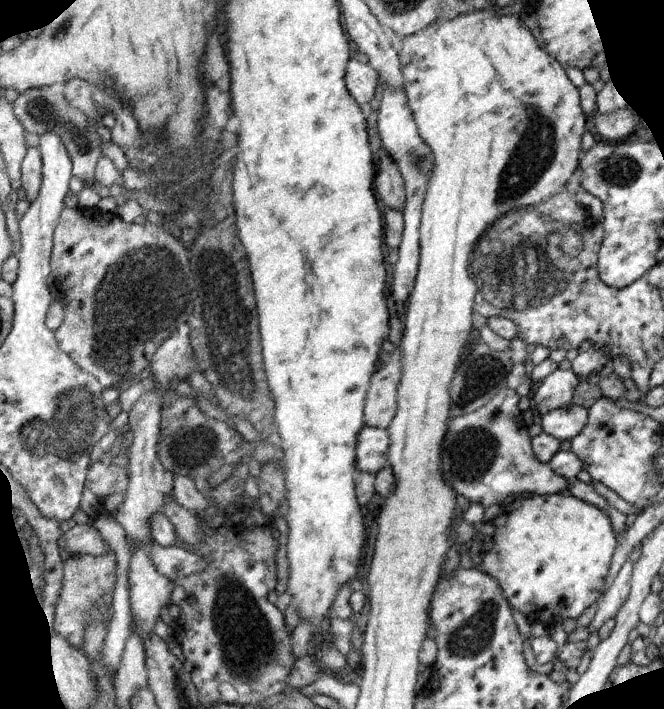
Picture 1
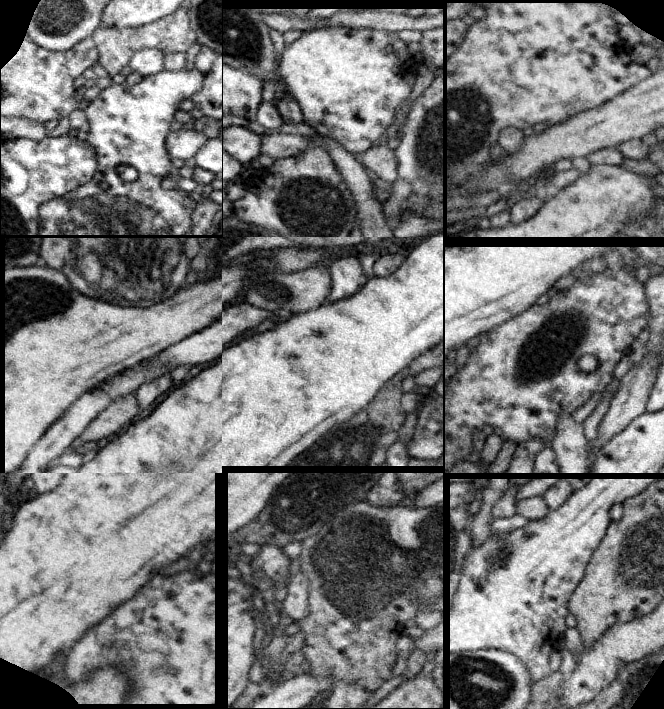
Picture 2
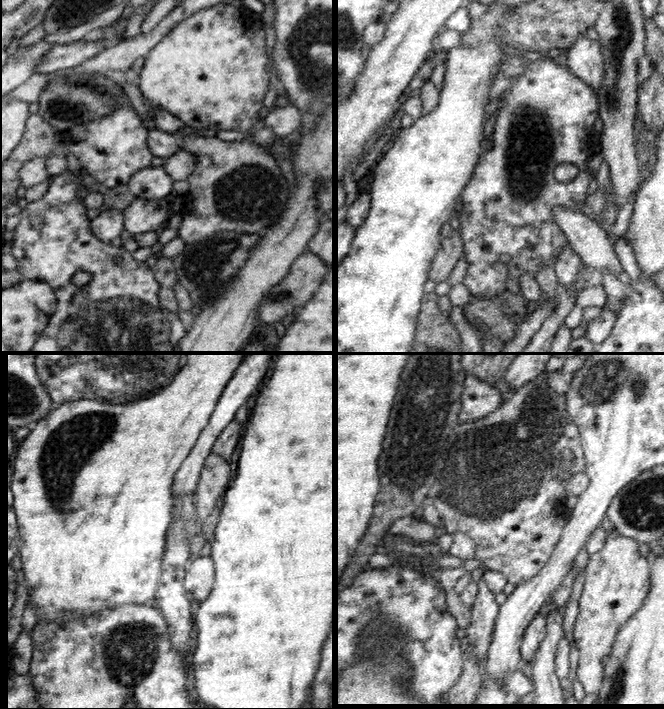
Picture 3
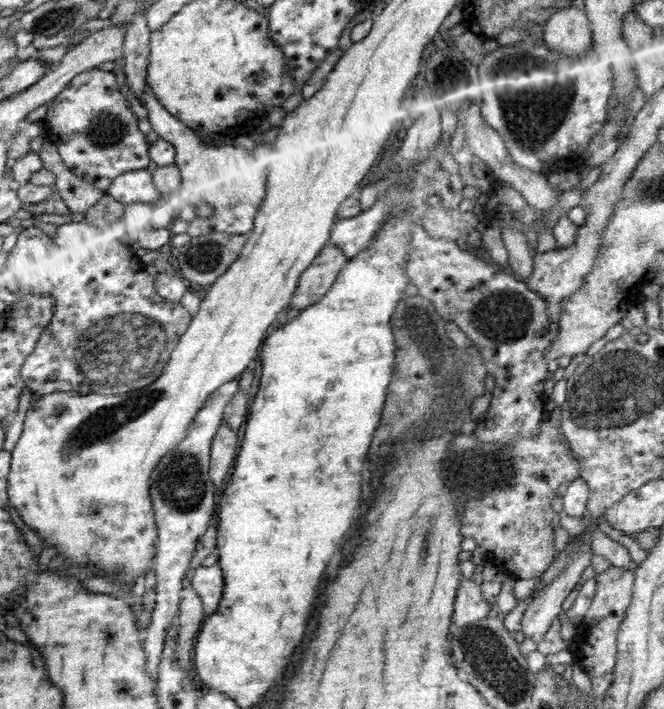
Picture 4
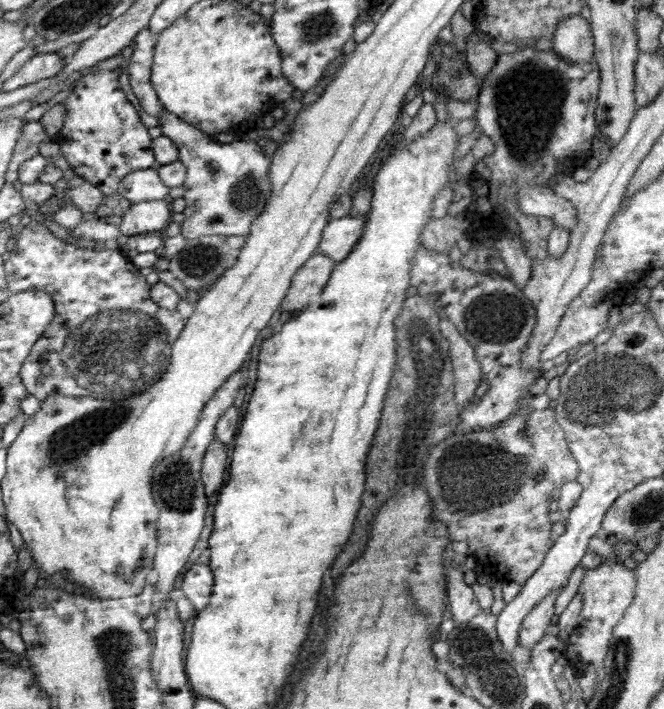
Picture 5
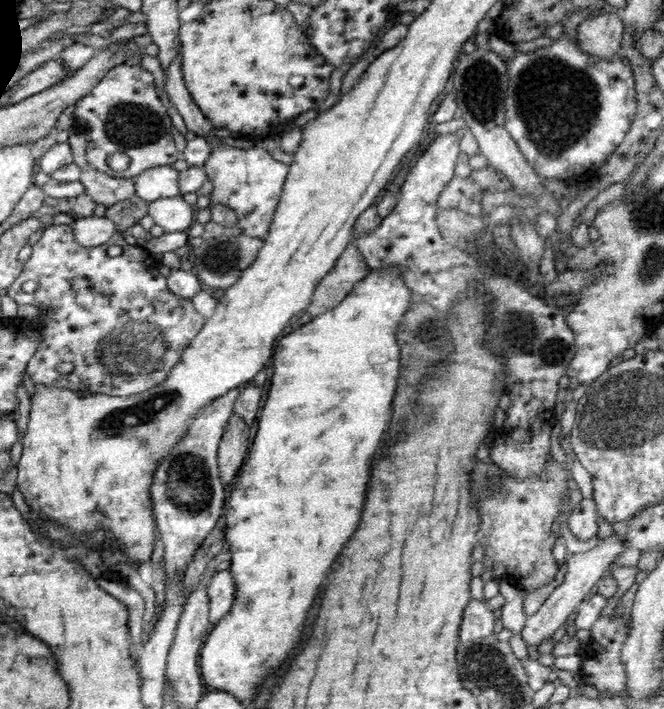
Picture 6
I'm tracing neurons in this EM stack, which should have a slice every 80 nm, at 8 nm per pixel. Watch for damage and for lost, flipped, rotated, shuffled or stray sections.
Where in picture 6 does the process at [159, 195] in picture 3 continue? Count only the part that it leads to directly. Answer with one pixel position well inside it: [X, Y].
[162, 183]

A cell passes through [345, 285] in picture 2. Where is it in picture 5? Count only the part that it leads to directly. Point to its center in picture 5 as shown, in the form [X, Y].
[343, 235]

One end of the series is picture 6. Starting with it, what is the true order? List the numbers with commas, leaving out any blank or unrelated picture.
6, 4, 5, 1, 3, 2

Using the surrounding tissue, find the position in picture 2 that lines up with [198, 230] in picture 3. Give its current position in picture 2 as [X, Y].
[253, 207]

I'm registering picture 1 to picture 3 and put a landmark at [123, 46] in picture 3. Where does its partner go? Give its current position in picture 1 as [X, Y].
[643, 537]

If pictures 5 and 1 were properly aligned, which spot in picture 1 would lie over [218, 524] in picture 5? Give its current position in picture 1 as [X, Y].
[362, 143]

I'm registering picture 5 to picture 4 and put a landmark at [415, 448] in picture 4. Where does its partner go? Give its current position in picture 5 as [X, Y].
[410, 450]

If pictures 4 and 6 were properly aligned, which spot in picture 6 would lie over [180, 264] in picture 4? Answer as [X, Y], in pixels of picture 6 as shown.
[195, 268]

